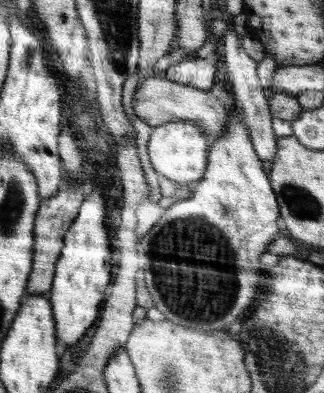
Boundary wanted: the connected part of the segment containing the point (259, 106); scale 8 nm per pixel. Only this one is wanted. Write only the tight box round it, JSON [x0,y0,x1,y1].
[222,23,278,165]

